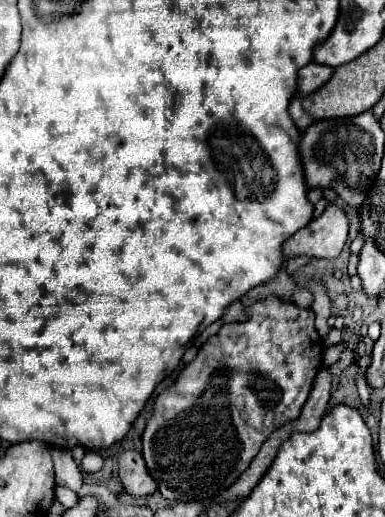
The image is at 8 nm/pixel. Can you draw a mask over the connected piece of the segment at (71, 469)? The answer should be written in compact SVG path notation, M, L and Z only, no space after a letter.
M51 449L53 461L55 461L55 485L69 487L71 491L79 491L83 481L81 481L81 469L73 461L71 453L67 449Z

